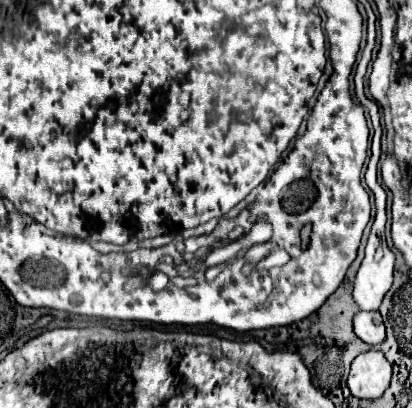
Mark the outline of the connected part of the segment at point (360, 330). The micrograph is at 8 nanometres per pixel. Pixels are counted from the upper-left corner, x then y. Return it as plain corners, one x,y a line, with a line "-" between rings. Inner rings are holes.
358,312
354,316
354,332
360,340
370,346
376,346
384,340
384,322
382,316
374,312

